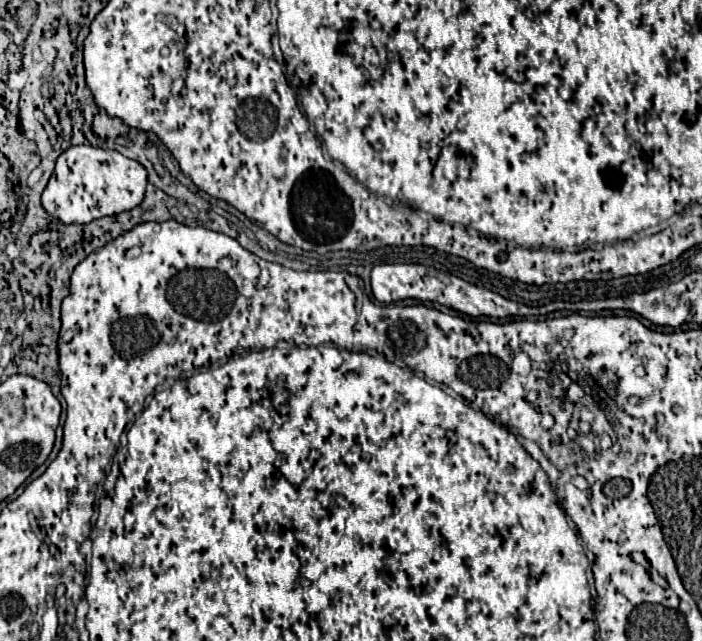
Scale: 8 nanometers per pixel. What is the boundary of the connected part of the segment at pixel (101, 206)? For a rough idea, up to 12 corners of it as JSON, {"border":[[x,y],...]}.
{"border":[[70,146],[42,206],[62,224],[136,208],[146,170]]}

